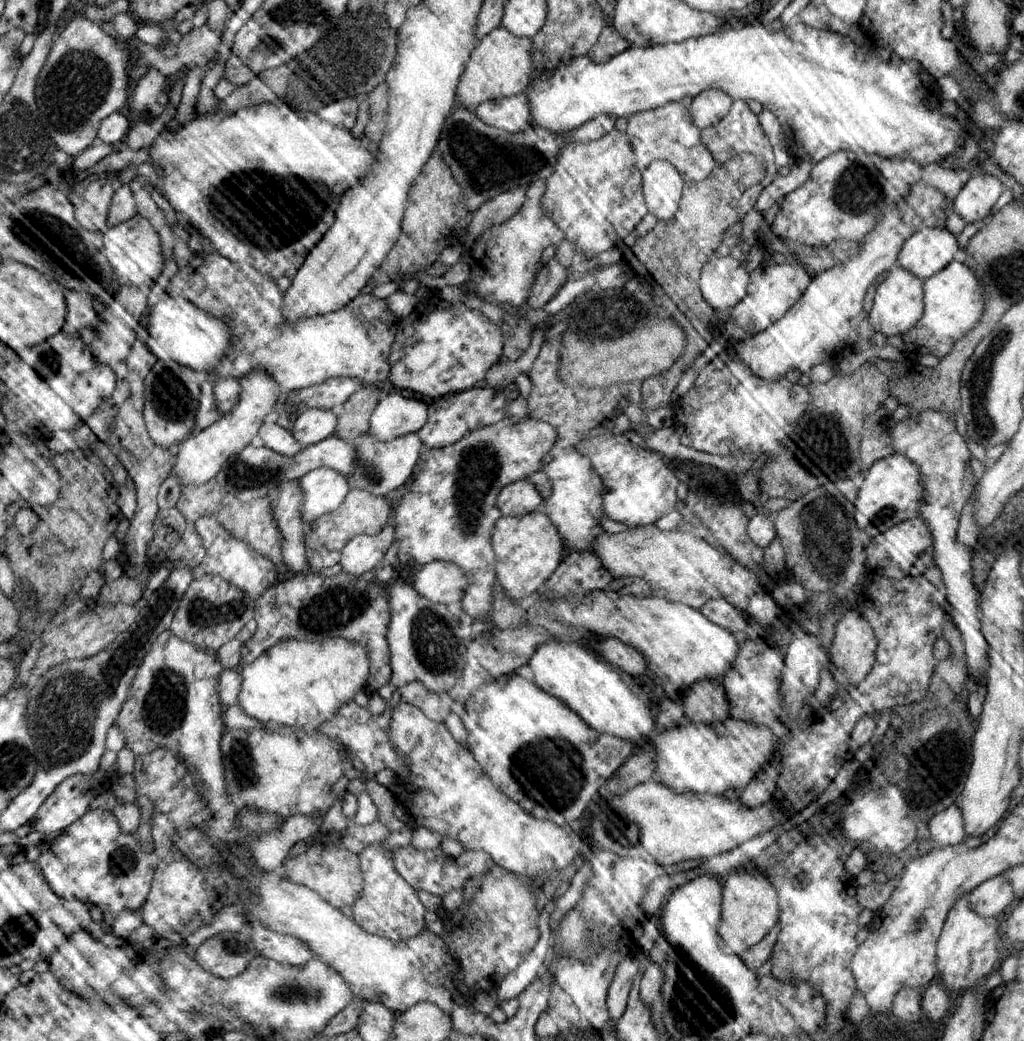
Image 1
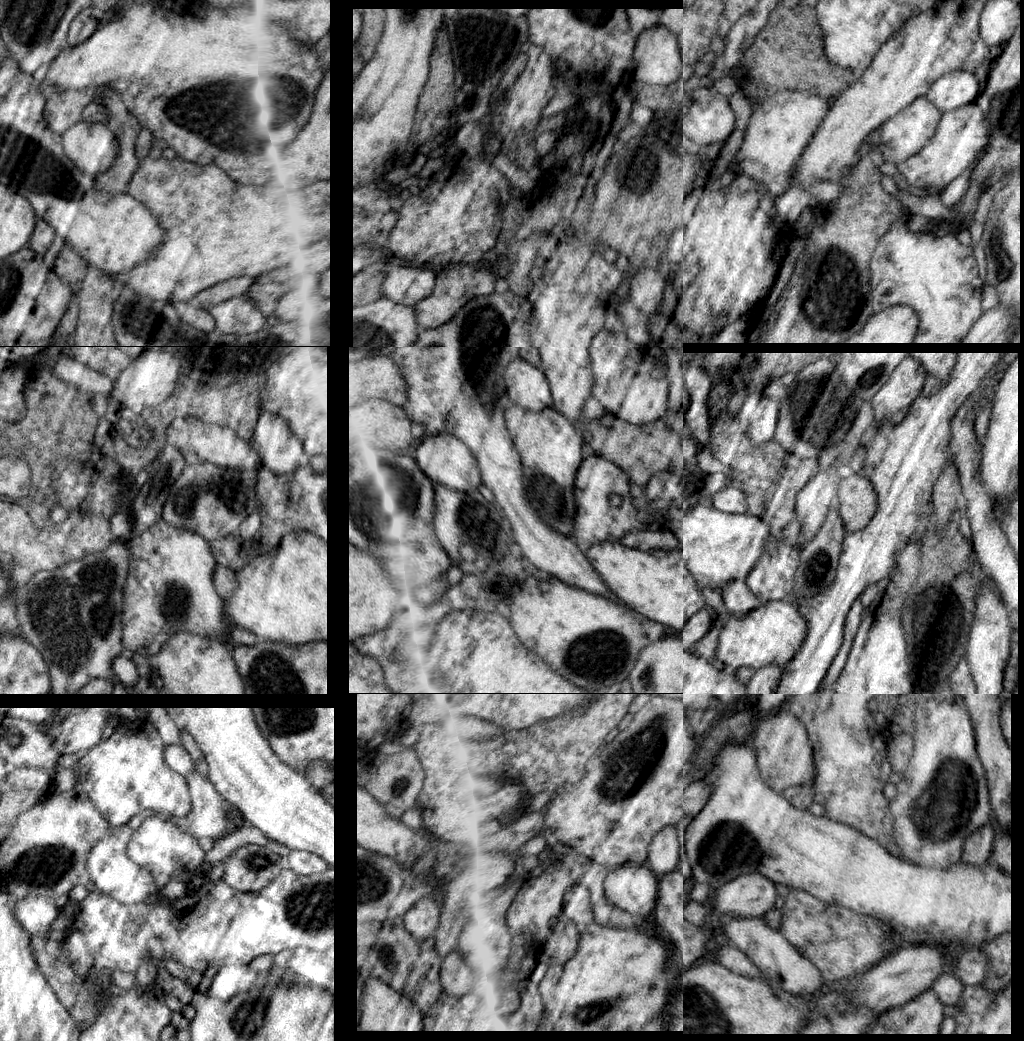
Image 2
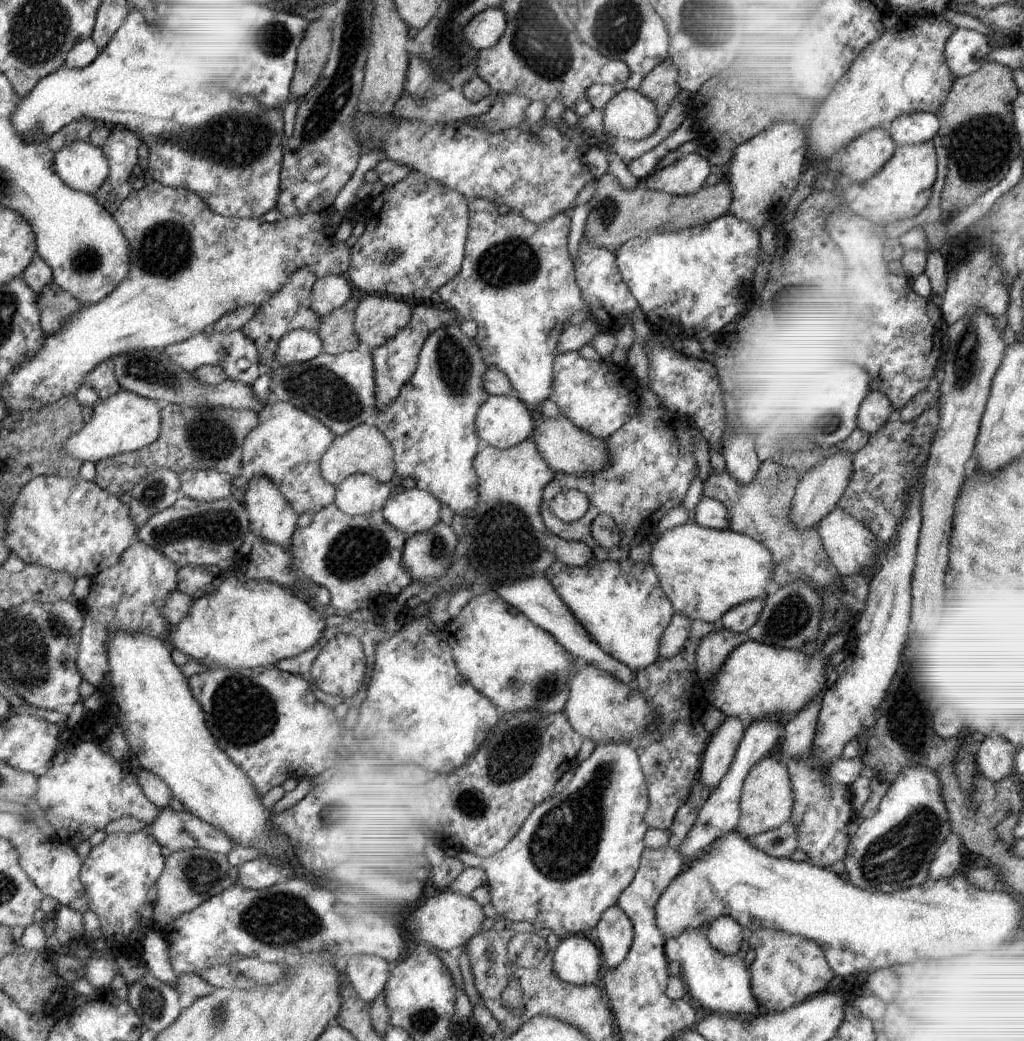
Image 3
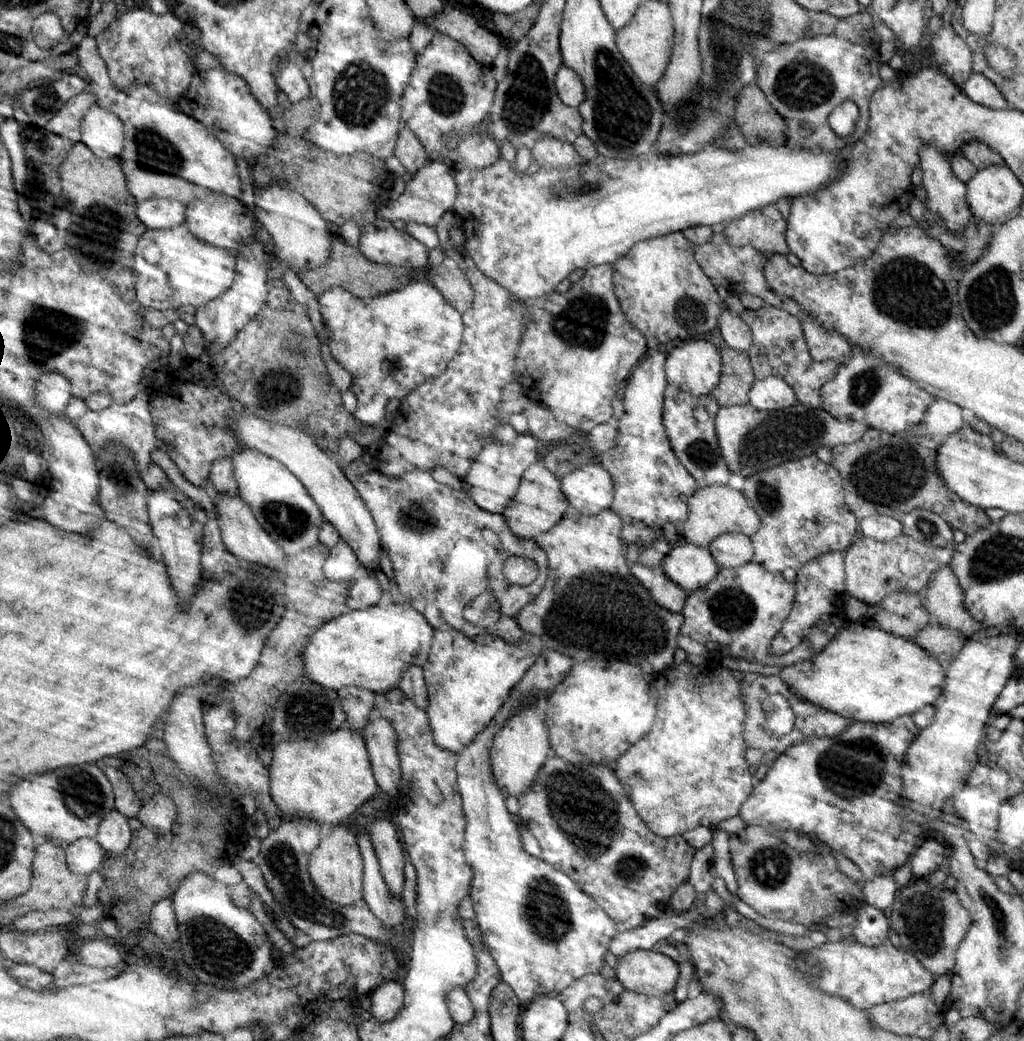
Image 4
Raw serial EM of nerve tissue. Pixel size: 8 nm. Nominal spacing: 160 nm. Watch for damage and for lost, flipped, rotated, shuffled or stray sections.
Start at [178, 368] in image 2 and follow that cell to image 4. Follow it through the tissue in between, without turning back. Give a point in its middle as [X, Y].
[968, 464]

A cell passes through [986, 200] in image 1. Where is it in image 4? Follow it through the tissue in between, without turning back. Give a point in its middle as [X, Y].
[102, 132]

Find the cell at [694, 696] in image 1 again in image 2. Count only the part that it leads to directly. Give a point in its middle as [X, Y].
[739, 600]

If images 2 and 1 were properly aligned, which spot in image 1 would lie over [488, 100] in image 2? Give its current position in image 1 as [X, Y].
[484, 215]

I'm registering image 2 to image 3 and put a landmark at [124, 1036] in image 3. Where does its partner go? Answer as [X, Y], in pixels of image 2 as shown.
[162, 1017]

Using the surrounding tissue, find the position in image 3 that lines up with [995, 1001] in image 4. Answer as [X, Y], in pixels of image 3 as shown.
[118, 960]

